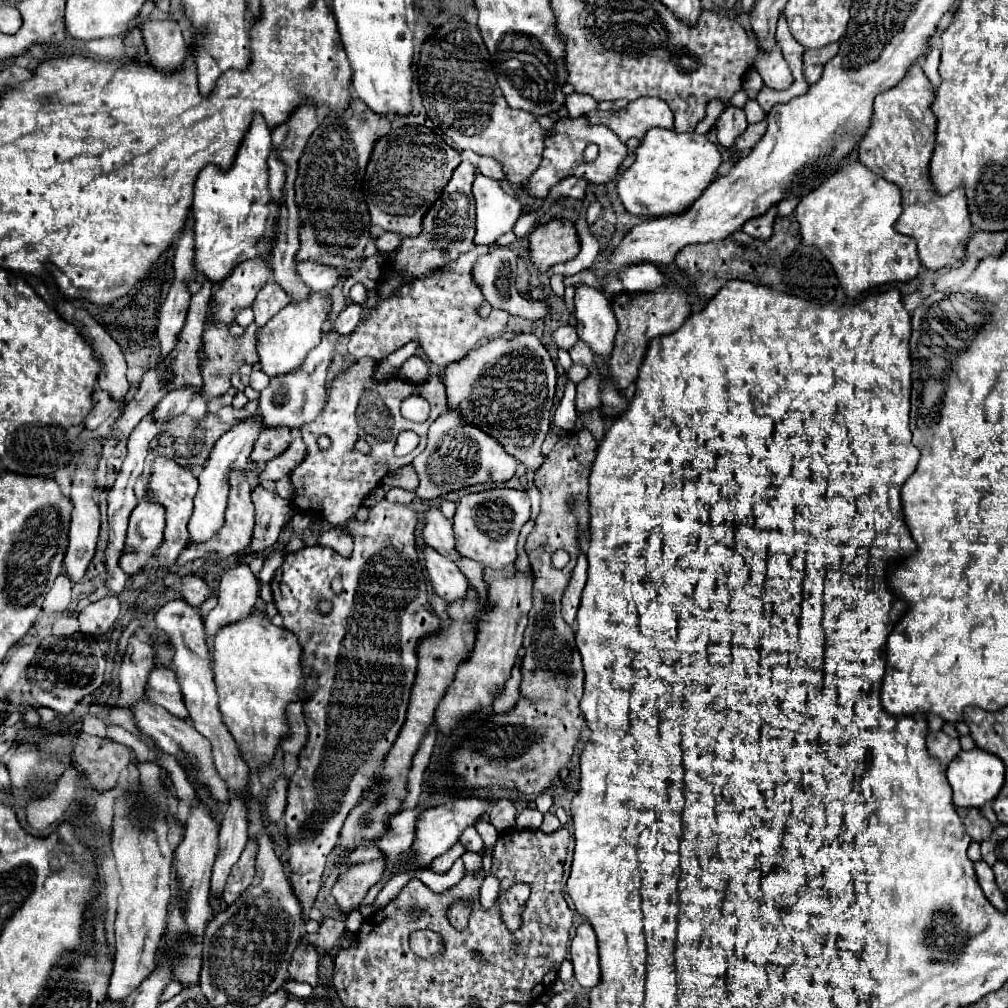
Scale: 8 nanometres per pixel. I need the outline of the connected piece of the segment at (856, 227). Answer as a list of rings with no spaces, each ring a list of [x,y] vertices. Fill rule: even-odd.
[[[850,162],[798,202],[794,218],[800,226],[802,244],[814,246],[826,256],[848,298],[874,286],[910,282],[922,270],[914,238],[894,230],[894,222],[902,214],[900,200],[898,186],[866,172],[860,162]]]

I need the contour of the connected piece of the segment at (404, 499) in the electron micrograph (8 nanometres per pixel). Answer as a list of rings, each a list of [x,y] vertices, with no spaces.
[[[394,488],[394,490],[386,492],[386,500],[408,506],[408,504],[414,500],[414,492],[406,492],[406,490],[402,490],[402,488]]]

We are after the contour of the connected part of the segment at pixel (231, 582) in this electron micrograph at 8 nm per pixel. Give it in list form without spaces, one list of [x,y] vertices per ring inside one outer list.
[[[238,564],[222,576],[218,592],[218,604],[206,616],[206,642],[210,648],[214,644],[218,628],[250,616],[254,602],[258,600],[258,578],[246,564]]]

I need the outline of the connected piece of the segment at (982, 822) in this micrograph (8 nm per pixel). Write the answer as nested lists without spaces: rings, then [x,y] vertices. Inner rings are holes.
[[[974,808],[974,810],[968,810],[968,814],[962,818],[964,824],[966,824],[966,832],[976,840],[976,842],[982,842],[986,840],[990,834],[992,834],[992,824],[980,816],[980,812]]]

